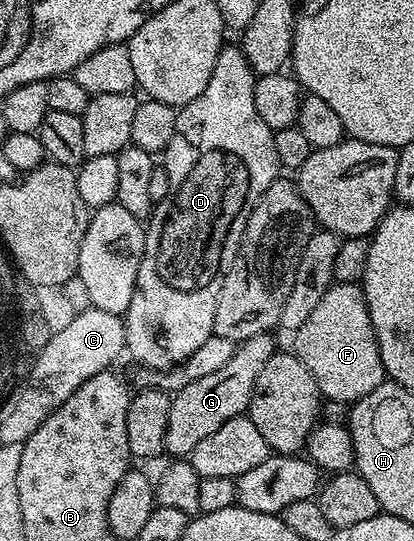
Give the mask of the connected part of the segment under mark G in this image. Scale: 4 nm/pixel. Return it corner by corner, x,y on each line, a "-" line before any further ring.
270,332
258,333
247,341
238,342
233,359
229,359
225,367
213,371
213,375
201,375
201,379
189,383
172,396
169,427
165,431
165,450
168,454
172,453
172,458
190,458
193,447
197,447
201,439
213,435
213,431
217,431
217,427
224,423
229,423
229,419
246,414
247,408
251,406
257,375
261,375
261,367
265,367
265,363
269,363
269,359
277,351
277,345
271,336

